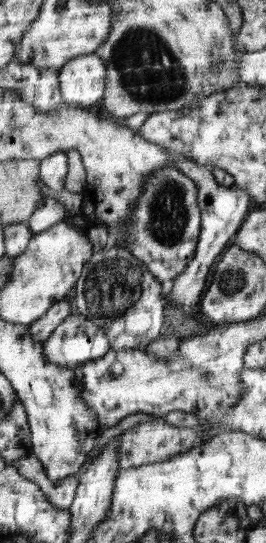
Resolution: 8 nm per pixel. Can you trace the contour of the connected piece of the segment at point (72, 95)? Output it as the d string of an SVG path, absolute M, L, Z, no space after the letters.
M95 54L80 55L59 70L61 96L68 105L92 109L106 91L105 61Z

